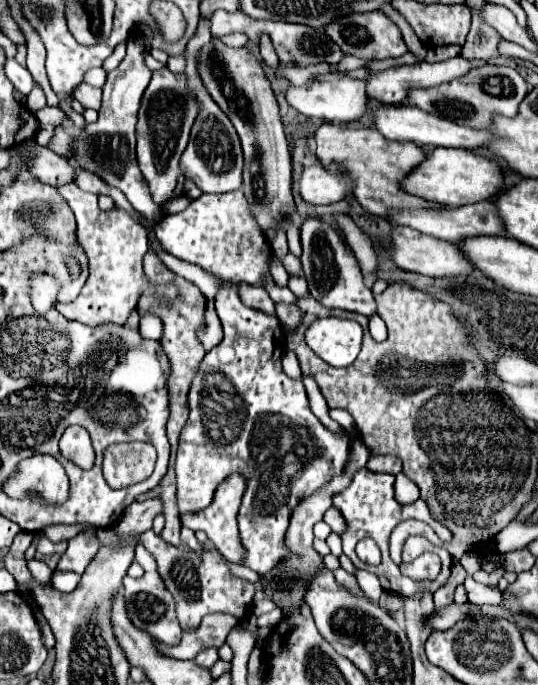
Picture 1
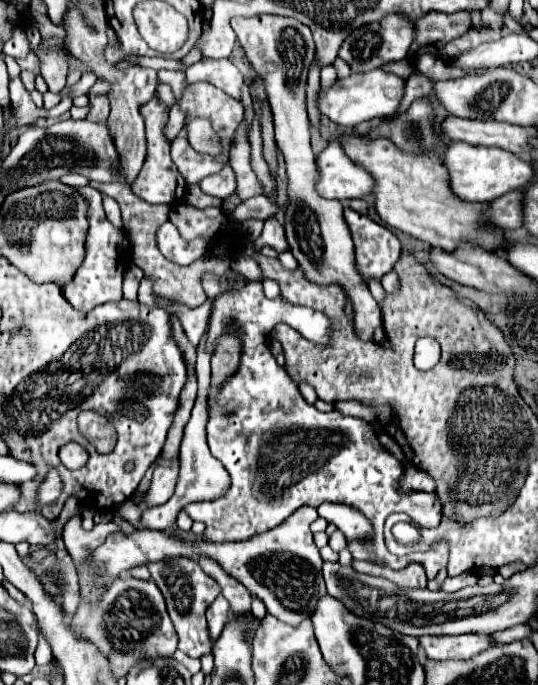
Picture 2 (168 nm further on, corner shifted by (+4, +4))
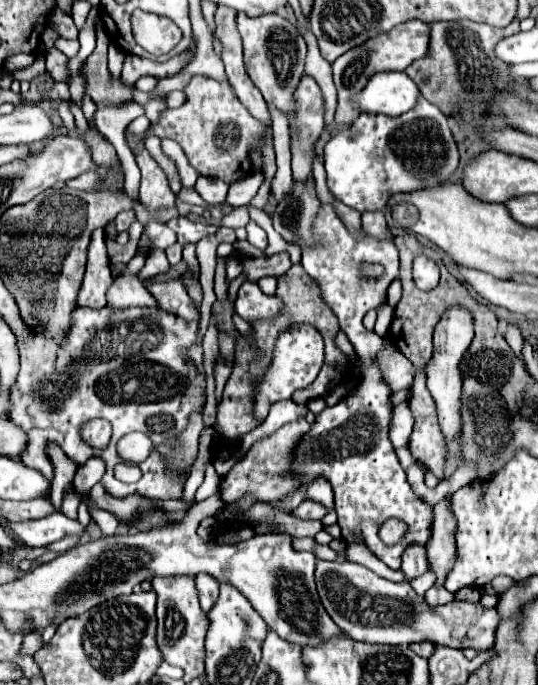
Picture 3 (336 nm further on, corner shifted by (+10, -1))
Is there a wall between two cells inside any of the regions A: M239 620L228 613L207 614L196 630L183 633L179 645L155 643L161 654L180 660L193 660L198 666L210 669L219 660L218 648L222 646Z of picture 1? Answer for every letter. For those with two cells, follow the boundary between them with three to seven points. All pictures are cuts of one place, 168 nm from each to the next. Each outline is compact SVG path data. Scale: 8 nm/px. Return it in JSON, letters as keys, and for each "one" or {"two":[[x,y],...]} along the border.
{"A":{"two":[[217,649],[215,647],[207,647],[201,650],[193,659]]}}

